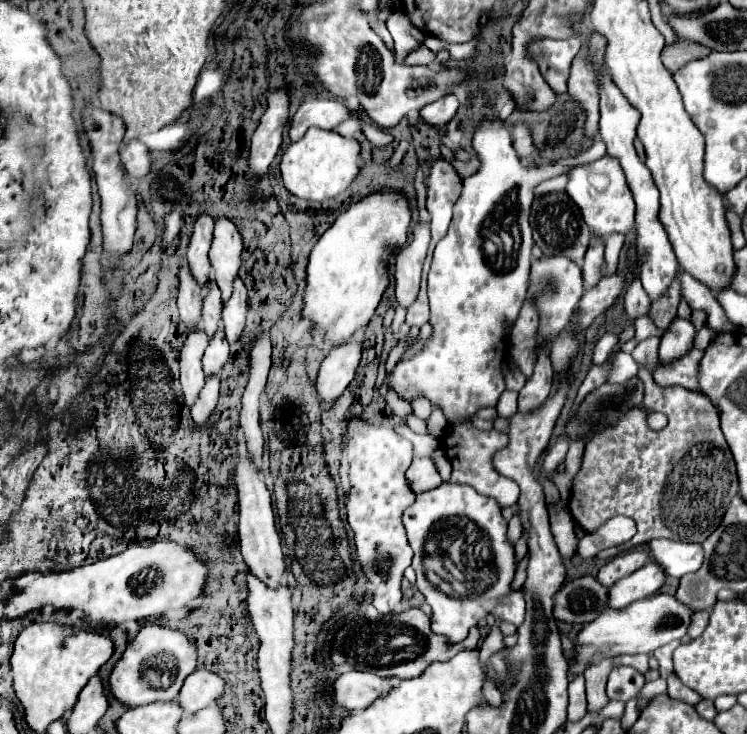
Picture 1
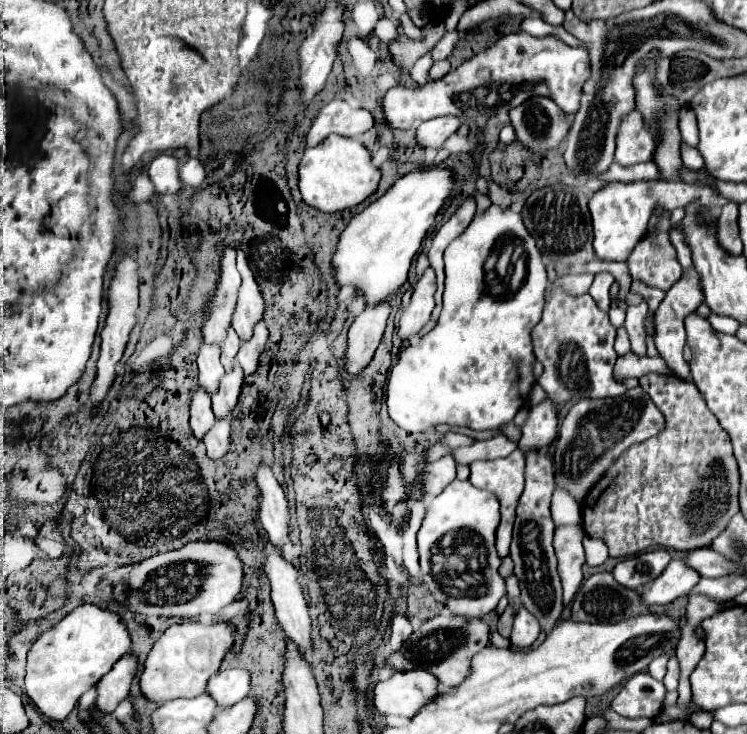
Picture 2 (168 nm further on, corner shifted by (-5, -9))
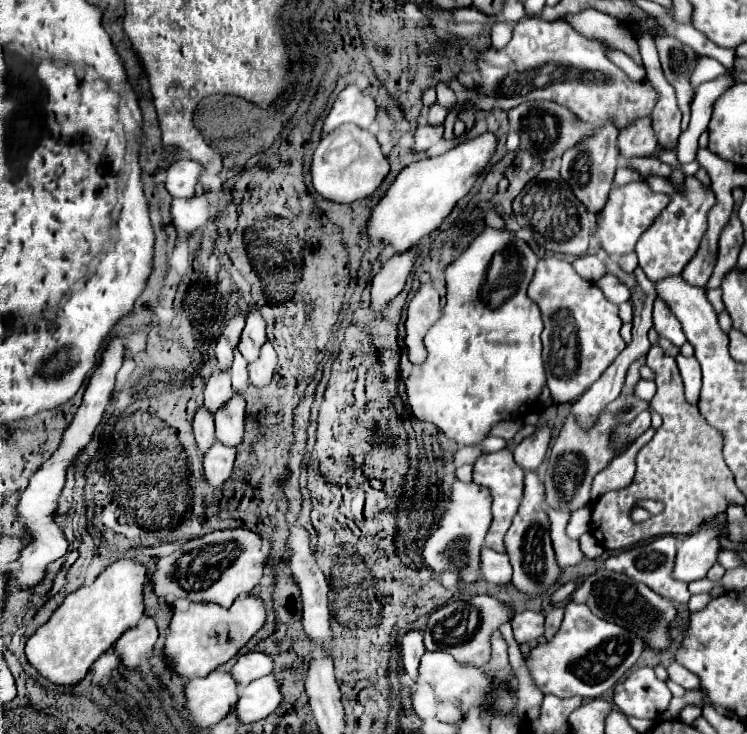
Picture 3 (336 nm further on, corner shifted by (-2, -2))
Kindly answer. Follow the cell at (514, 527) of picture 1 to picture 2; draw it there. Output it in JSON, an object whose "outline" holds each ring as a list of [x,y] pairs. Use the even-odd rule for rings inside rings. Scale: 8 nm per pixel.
{"outline":[[[511,573],[511,575],[507,577],[507,597],[509,597],[509,601],[513,603],[513,609],[517,611],[517,609],[521,607],[521,603],[519,603],[519,585],[517,585],[515,573]]]}

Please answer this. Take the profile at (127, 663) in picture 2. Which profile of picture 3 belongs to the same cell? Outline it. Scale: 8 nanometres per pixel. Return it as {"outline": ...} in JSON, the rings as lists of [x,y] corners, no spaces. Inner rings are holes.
{"outline":[[[142,616],[134,628],[128,628],[114,646],[124,668],[138,668],[142,654],[150,654],[158,640],[158,628],[152,616]]]}

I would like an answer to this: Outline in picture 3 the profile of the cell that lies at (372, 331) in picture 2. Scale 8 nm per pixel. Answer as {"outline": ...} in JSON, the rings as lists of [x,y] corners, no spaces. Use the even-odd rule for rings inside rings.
{"outline":[[[418,246],[410,248],[408,252],[394,254],[382,264],[382,268],[378,270],[378,274],[372,280],[370,308],[374,312],[382,312],[386,308],[386,304],[402,292],[412,268],[414,268],[416,254],[418,254]]]}

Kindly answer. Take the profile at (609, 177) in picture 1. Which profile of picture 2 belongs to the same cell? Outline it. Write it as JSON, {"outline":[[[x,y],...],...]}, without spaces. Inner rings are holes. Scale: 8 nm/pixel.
{"outline":[[[611,181],[605,187],[601,187],[597,193],[593,193],[589,197],[589,211],[591,211],[591,221],[593,221],[593,249],[595,255],[599,259],[605,261],[625,261],[633,247],[639,243],[639,239],[643,239],[643,235],[647,233],[647,221],[651,217],[653,207],[661,205],[667,211],[673,211],[677,207],[683,207],[691,201],[699,201],[703,205],[707,205],[709,209],[715,211],[715,215],[719,213],[719,209],[729,203],[727,199],[723,199],[717,191],[713,191],[711,187],[695,187],[689,183],[661,183],[661,181],[631,181],[631,183],[623,183],[623,181]]]}

